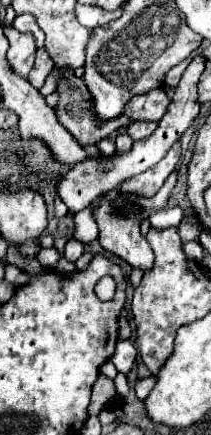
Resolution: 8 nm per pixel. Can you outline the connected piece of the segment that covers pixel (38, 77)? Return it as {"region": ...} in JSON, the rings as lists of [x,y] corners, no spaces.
{"region":[[[38,49],[38,51],[36,51],[36,63],[34,63],[34,67],[32,67],[30,75],[28,75],[28,81],[30,81],[36,89],[40,89],[40,87],[44,85],[46,77],[50,75],[52,67],[54,67],[54,61],[48,57],[46,49]]]}

